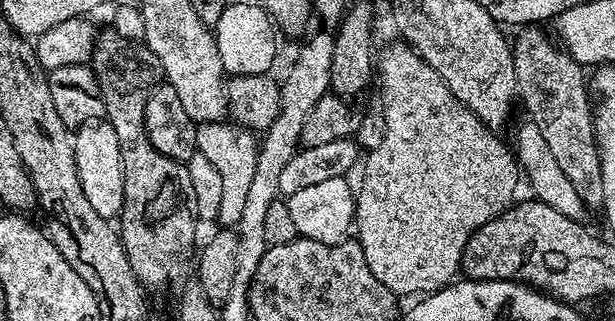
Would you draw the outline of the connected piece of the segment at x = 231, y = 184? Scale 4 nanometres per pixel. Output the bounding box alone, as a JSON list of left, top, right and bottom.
[198,121,259,228]

